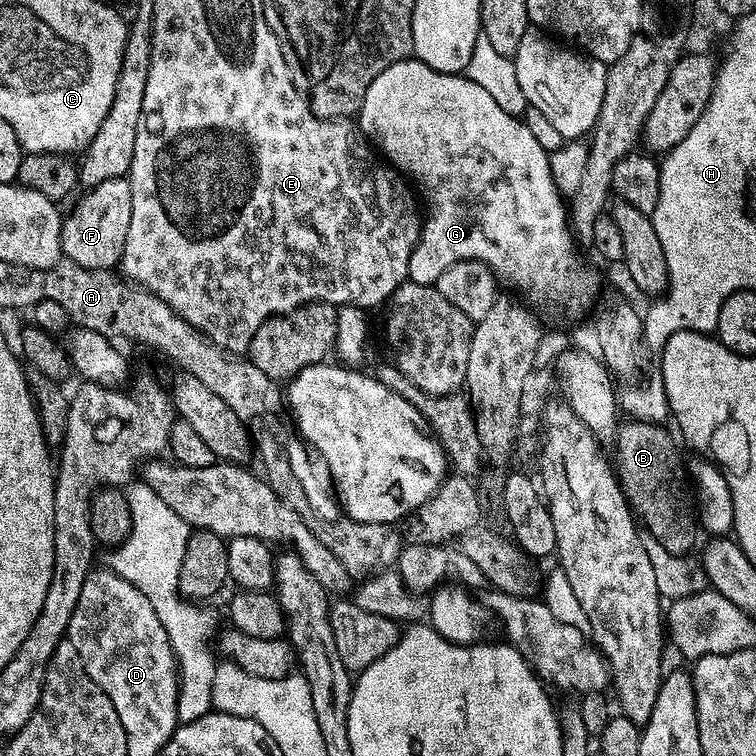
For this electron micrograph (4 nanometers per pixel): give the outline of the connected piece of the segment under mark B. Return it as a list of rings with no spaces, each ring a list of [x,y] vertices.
[[[625,419],[617,430],[617,442],[614,445],[614,471],[620,488],[632,508],[632,514],[642,525],[643,531],[654,534],[670,554],[679,556],[689,555],[696,544],[696,532],[698,533],[697,507],[694,503],[693,493],[690,491],[689,473],[686,471],[685,457],[680,457],[672,436],[667,432],[667,427],[651,424],[645,420]]]

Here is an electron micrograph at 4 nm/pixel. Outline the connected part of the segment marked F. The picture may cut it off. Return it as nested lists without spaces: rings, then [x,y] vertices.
[[[125,177],[110,178],[98,186],[87,189],[84,197],[72,208],[72,213],[63,217],[60,226],[60,251],[63,259],[74,262],[78,266],[86,266],[90,270],[112,270],[117,267],[122,258],[122,250],[126,246],[126,233],[130,231],[130,210],[132,195]]]

